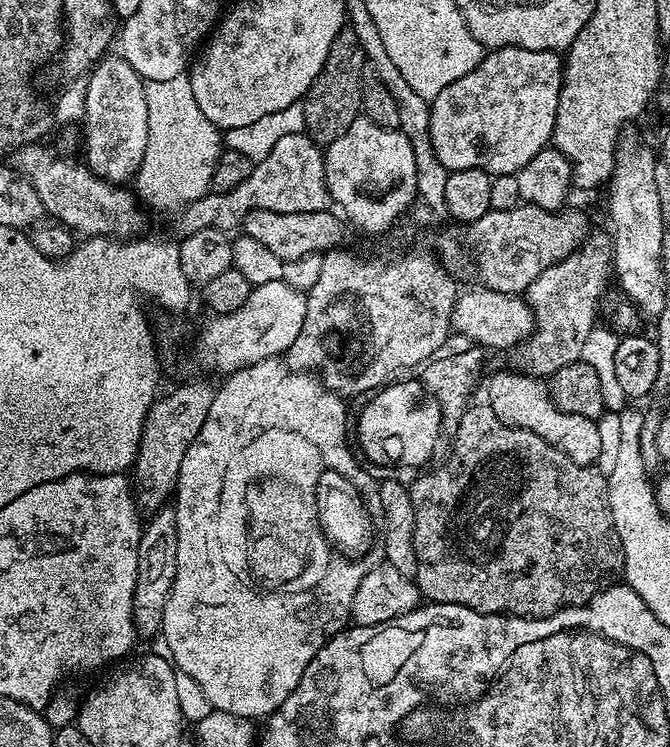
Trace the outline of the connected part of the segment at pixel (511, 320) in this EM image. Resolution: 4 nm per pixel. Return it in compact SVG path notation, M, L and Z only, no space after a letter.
M476 286L473 292L461 291L452 311L451 331L467 336L473 345L484 350L512 347L515 349L531 336L535 327L536 318L523 295L490 290L483 286Z

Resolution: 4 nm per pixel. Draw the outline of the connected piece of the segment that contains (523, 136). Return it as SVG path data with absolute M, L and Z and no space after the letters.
M525 48L491 49L484 55L482 62L478 62L478 66L474 70L470 70L462 78L458 78L458 82L450 82L450 86L446 86L446 90L442 90L442 94L438 94L438 98L430 101L432 106L430 138L434 146L434 154L438 154L438 162L442 162L442 166L446 166L449 172L474 170L475 168L480 168L484 172L491 172L493 176L510 176L520 172L522 166L526 166L526 162L530 162L530 158L534 158L534 154L538 154L543 148L549 147L554 130L554 118L558 114L558 98L563 81L564 60L555 52L526 50Z

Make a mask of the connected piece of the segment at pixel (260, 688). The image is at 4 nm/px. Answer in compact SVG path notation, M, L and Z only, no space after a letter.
M280 358L246 366L231 373L225 380L228 381L216 388L216 397L210 406L210 414L206 414L206 422L198 438L190 446L190 450L186 450L186 458L182 458L182 470L178 474L174 493L178 570L173 589L170 590L169 601L166 602L162 639L168 643L166 652L173 665L183 675L185 672L200 687L201 694L212 703L209 705L215 711L249 718L257 718L256 716L267 718L284 705L286 698L290 698L306 666L310 666L310 662L316 657L318 650L322 650L324 643L349 627L352 619L352 603L358 585L362 582L362 578L366 578L366 574L370 574L370 570L374 570L374 566L385 563L384 542L383 539L376 538L365 556L360 556L357 560L347 560L342 553L336 552L337 545L330 541L330 534L326 534L326 528L332 526L332 534L340 534L341 537L347 538L354 527L351 520L334 520L334 514L330 512L336 512L336 508L332 508L330 502L326 502L326 492L318 492L320 482L326 474L340 476L338 482L344 482L344 488L352 490L352 474L354 474L352 464L357 457L348 449L350 420L348 424L348 408L344 405L347 403L335 392L331 392L319 375L308 370L289 368Z

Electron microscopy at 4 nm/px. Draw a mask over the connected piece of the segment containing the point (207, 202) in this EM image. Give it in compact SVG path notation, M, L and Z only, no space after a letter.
M296 133L279 139L273 152L265 160L255 165L254 174L250 178L246 178L246 182L234 186L234 190L229 192L209 191L207 196L198 198L193 204L189 204L178 216L181 233L187 234L198 230L210 230L211 228L231 233L232 228L239 229L243 225L248 213L254 211L255 208L270 210L271 212L285 212L286 214L329 211L330 197L326 186L326 174L324 173L324 154L310 135Z

